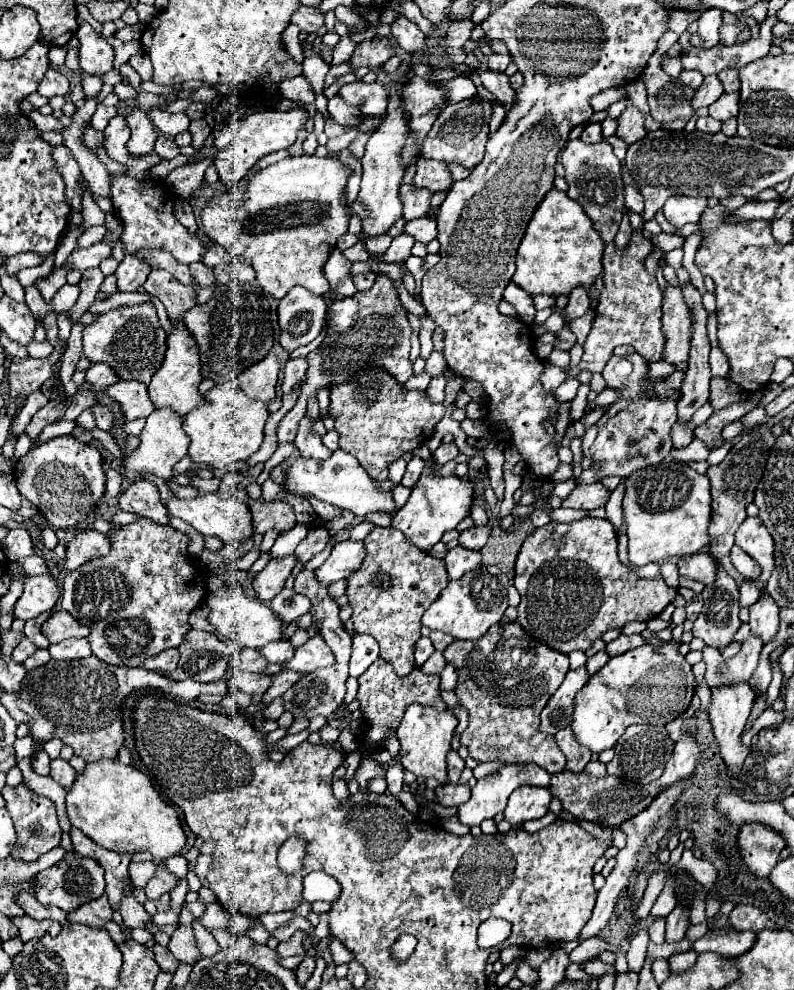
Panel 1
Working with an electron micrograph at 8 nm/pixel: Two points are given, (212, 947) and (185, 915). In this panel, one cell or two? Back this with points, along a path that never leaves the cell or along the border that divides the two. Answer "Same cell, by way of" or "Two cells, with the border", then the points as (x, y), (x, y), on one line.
Two cells, with the border (195, 918), (192, 921), (192, 929), (196, 940), (196, 947), (199, 951), (199, 958)

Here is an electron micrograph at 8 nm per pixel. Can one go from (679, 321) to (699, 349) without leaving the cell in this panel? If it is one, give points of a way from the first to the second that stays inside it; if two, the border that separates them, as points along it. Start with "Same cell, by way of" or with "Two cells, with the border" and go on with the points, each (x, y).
Two cells, with the border (681, 285), (682, 292), (685, 297), (685, 302), (689, 305), (690, 315), (693, 316), (693, 333), (689, 344), (689, 359), (686, 371)

